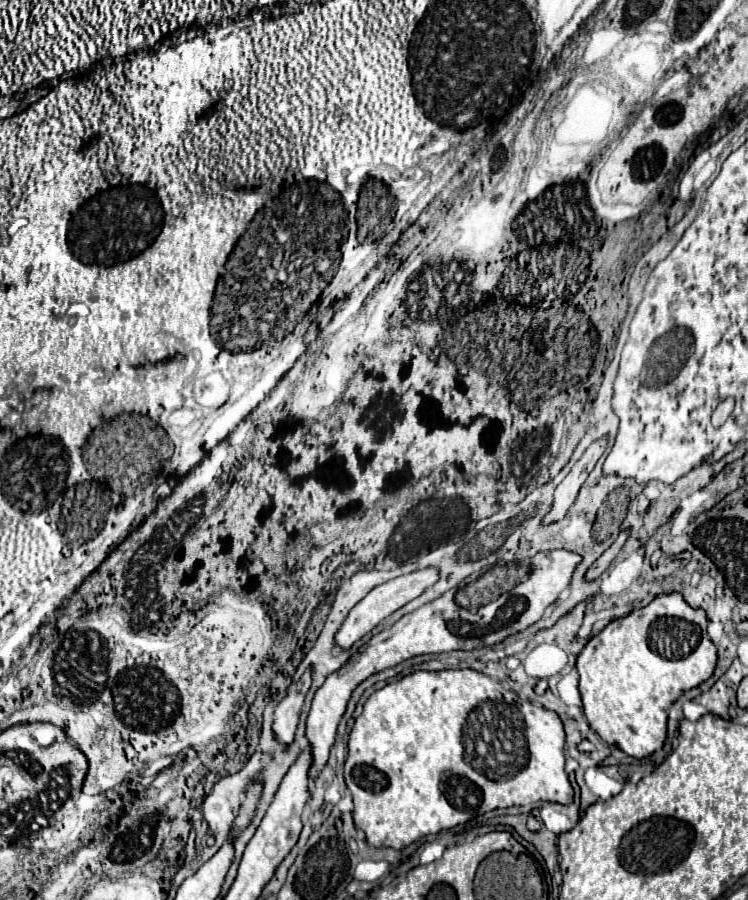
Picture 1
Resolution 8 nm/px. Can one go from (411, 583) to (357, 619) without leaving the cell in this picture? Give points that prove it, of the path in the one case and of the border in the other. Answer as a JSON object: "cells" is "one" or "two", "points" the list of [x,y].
{"cells":"one","points":[[382,598]]}

